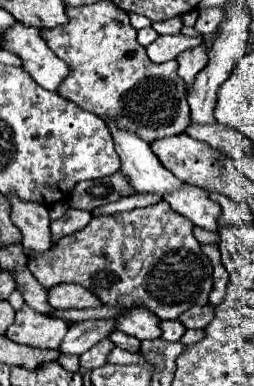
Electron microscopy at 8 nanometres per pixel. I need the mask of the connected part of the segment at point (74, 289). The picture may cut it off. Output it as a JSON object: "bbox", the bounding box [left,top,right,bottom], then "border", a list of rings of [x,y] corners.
{"bbox":[49,283,103,309],"border":[[[59,283],[49,289],[49,305],[55,309],[87,309],[101,307],[103,303],[77,283]]]}

